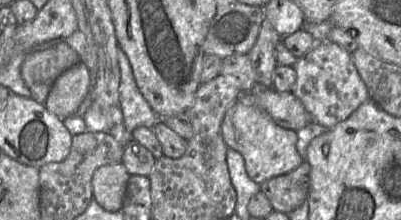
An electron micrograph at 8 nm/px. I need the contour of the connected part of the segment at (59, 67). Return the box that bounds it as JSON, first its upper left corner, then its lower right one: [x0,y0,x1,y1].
[21,42,79,105]

